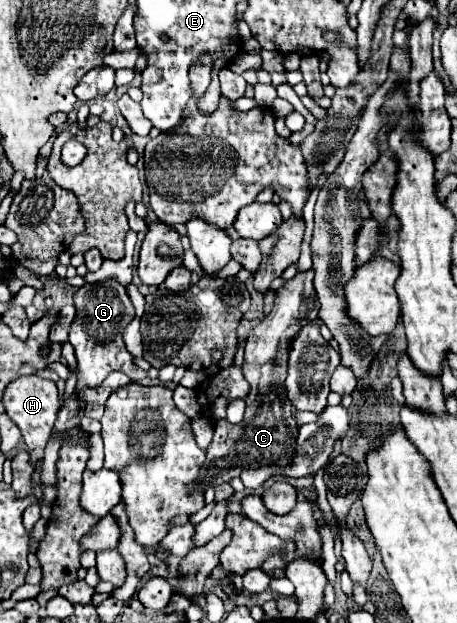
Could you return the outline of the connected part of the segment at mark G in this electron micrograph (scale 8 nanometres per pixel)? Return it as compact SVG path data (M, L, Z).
M108 279L104 283L98 285L82 285L76 295L74 295L74 305L76 305L76 319L70 327L70 343L74 345L76 351L76 359L78 359L78 391L82 387L98 387L112 371L122 371L126 373L132 381L140 381L146 377L146 371L142 371L140 367L136 367L132 363L132 355L126 351L126 345L122 341L122 333L128 325L128 321L134 317L134 305L126 293L126 287L120 285L114 279Z

